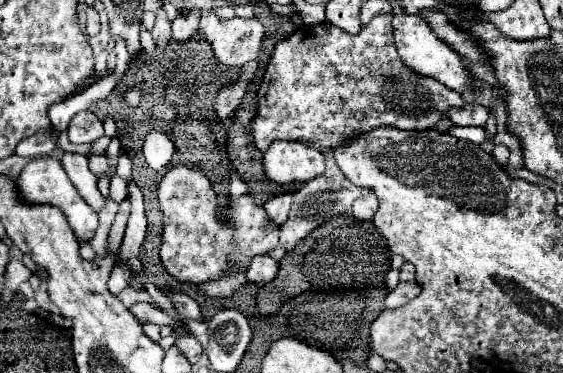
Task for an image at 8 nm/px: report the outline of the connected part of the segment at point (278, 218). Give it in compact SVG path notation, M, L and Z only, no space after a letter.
M285 193L285 195L277 195L277 197L269 199L263 207L265 207L265 211L269 213L269 217L271 217L277 225L283 225L283 223L287 221L291 203L293 203L293 193Z

